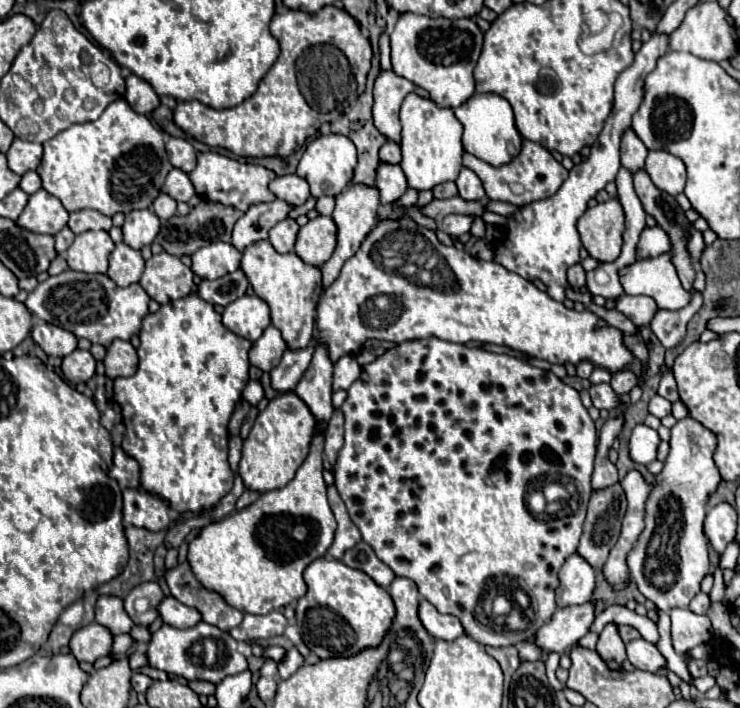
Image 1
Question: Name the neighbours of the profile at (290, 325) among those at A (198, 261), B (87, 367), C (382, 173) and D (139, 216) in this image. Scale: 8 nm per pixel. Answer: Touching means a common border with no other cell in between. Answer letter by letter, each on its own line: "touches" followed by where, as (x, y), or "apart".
A: touches (240, 260)
B: apart
C: apart
D: apart

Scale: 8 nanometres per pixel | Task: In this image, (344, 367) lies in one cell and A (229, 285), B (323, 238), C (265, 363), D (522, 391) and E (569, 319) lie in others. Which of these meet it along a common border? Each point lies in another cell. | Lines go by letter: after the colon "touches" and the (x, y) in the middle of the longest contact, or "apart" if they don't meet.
A: apart
B: apart
C: apart
D: touches (356, 379)
E: touches (345, 354)

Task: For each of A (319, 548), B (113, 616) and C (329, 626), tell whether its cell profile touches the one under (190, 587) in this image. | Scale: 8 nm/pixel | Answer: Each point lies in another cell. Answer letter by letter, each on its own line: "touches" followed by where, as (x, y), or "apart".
A: touches (211, 590)
B: apart
C: apart

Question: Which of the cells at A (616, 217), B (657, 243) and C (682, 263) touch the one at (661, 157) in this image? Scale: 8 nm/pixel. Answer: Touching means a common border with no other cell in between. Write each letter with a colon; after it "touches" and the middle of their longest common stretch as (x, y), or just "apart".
A: apart
B: apart
C: touches (655, 185)

